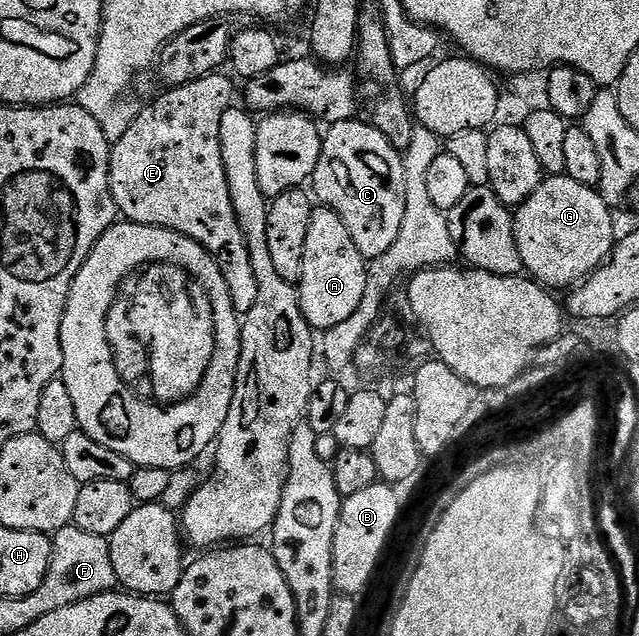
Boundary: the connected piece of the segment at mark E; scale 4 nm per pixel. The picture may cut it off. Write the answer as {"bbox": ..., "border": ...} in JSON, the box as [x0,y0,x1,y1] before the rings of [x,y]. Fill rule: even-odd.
{"bbox":[110,72,256,315],"border":[[[221,72],[209,77],[190,81],[187,85],[170,87],[163,97],[158,97],[150,106],[139,112],[138,118],[124,131],[119,141],[113,142],[110,150],[110,190],[119,214],[125,220],[141,225],[175,229],[180,235],[196,239],[220,263],[228,289],[232,291],[232,303],[240,315],[252,311],[256,303],[256,271],[248,251],[244,231],[238,222],[229,191],[220,143],[220,123],[226,110],[231,108],[234,85]]]}

